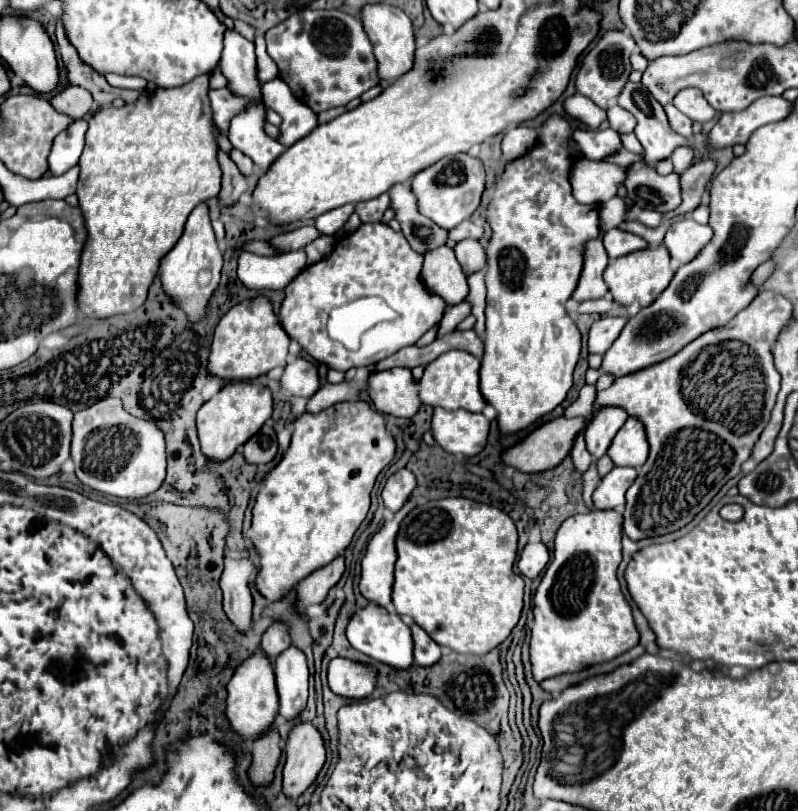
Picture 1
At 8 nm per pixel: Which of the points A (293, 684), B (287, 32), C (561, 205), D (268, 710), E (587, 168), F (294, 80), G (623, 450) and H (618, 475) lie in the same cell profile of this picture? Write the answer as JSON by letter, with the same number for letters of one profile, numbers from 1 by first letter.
{"A":1,"B":2,"C":3,"D":4,"E":5,"F":2,"G":6,"H":7}

